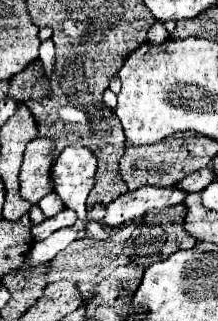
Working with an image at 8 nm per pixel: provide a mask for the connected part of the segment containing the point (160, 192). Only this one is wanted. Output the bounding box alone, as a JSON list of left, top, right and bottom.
[101,186,187,228]

